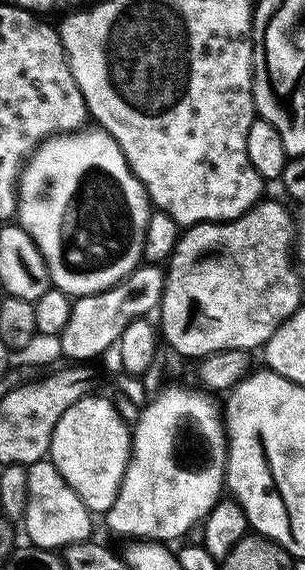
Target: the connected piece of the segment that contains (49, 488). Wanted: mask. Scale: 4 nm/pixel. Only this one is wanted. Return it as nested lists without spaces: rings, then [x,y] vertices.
[[[50,460],[33,462],[28,471],[28,503],[22,527],[28,533],[27,541],[42,550],[59,551],[75,542],[86,542],[93,537],[93,515],[83,500],[66,484],[62,472]]]

